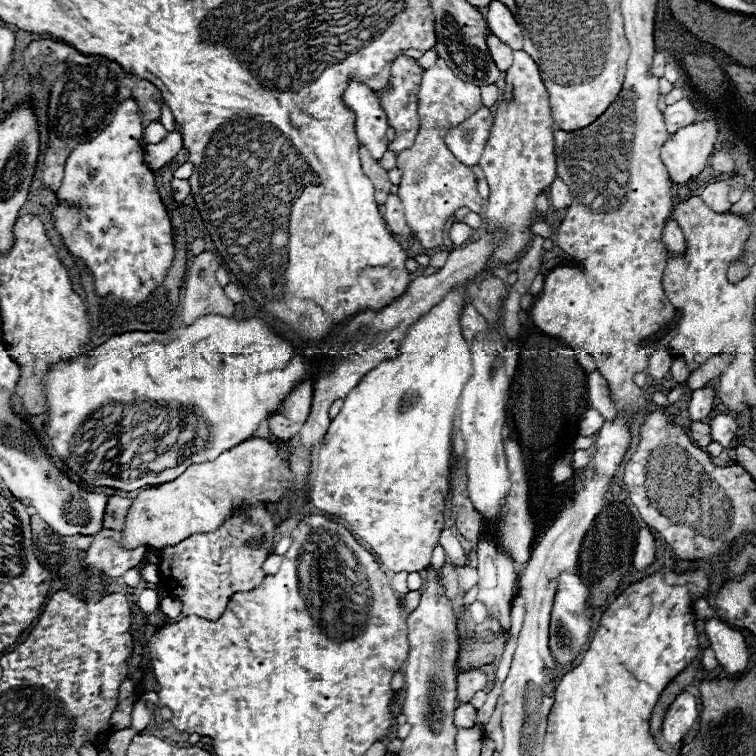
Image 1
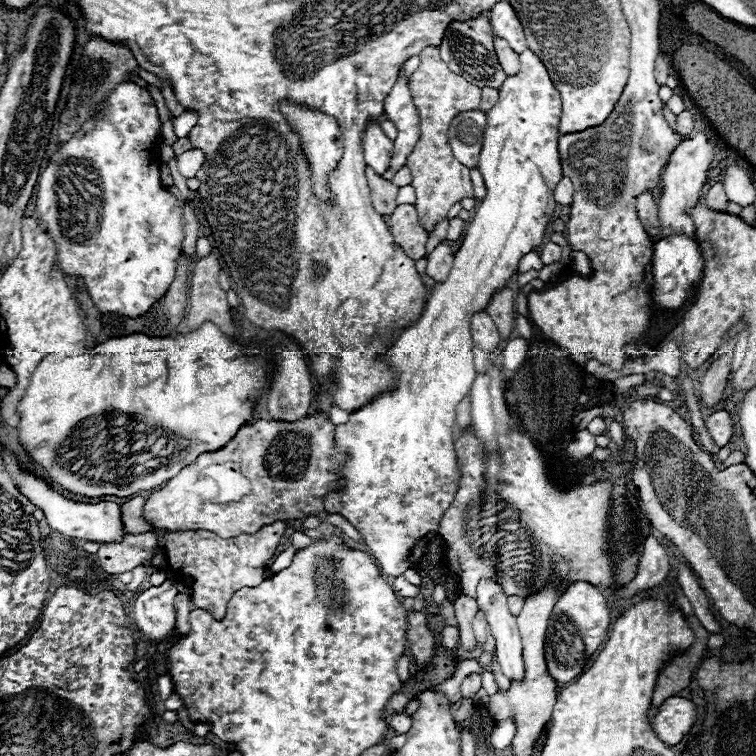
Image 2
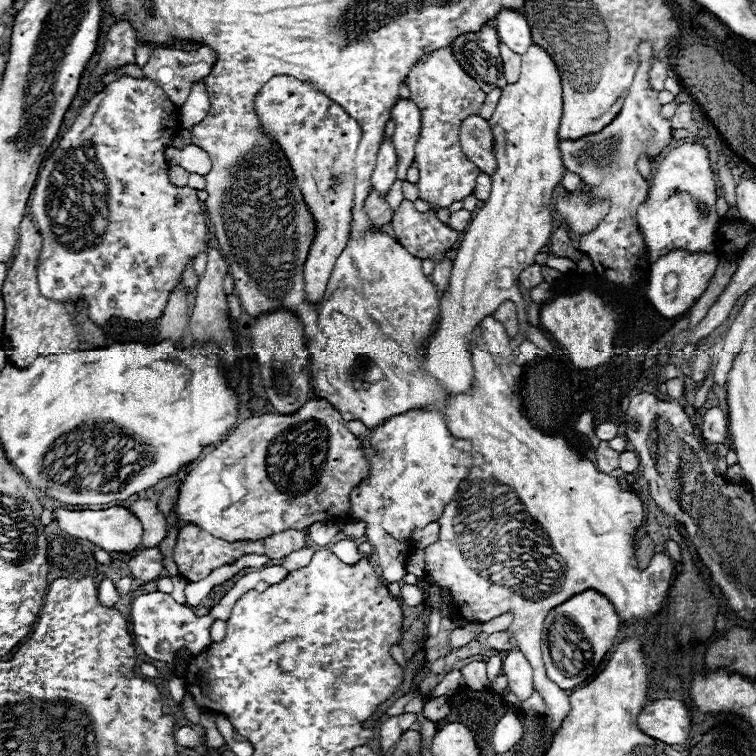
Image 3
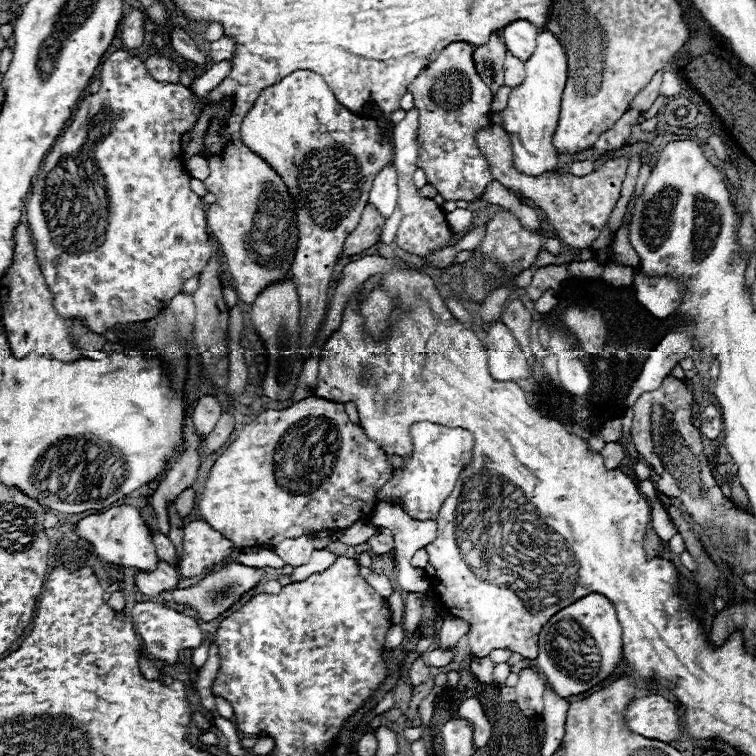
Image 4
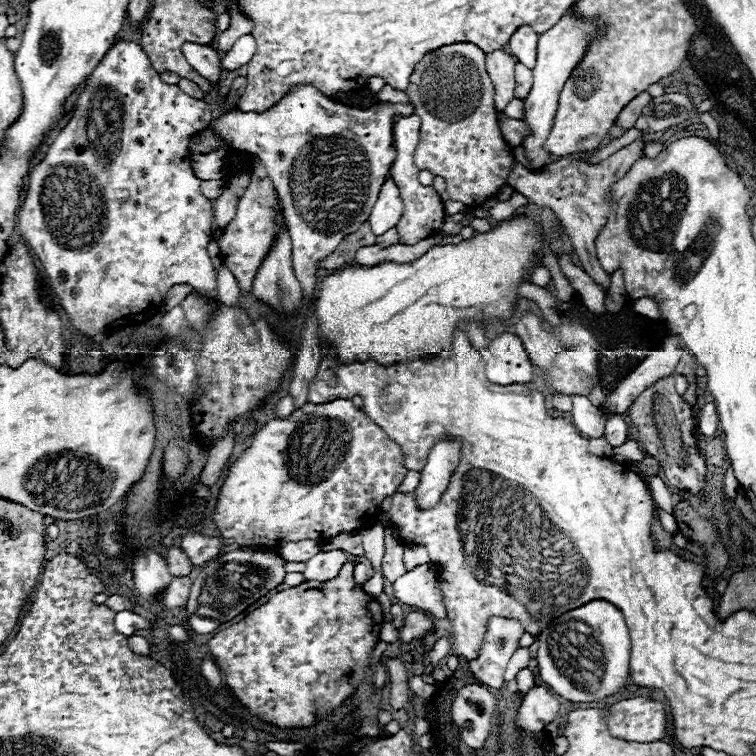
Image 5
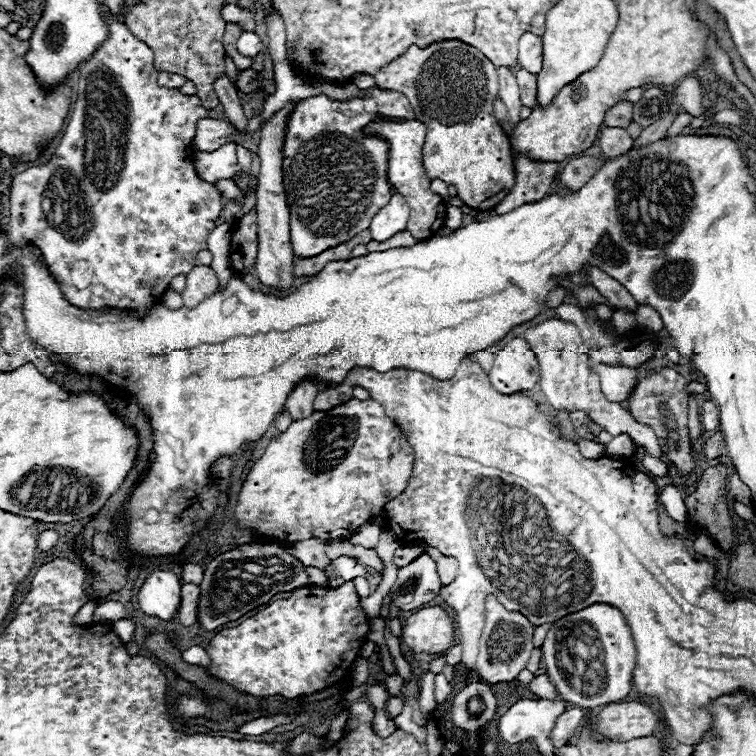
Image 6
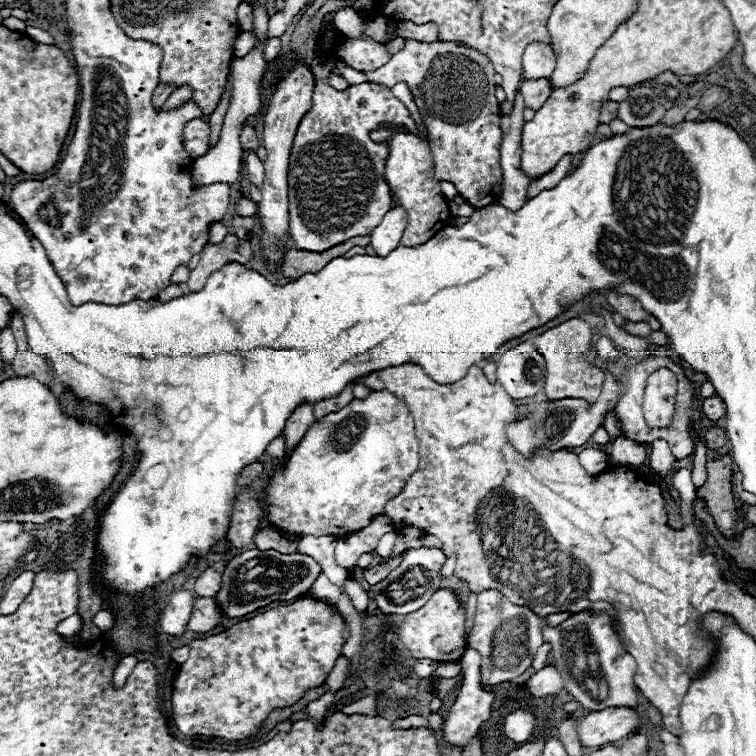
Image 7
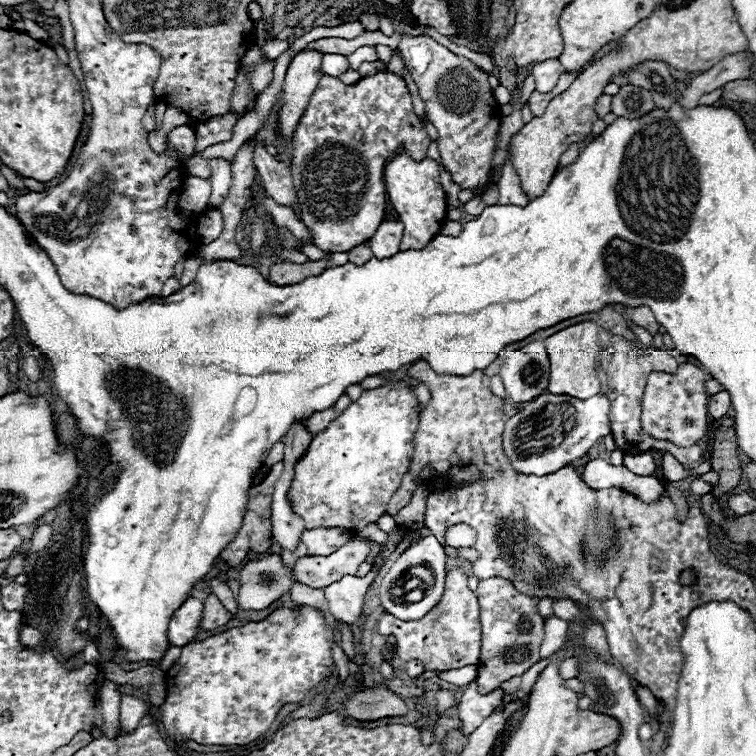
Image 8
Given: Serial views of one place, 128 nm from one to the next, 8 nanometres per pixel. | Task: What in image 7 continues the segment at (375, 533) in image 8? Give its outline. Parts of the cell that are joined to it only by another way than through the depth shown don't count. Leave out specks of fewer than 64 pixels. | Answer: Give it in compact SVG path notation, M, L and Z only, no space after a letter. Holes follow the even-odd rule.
M388 532L388 534L384 534L384 536L380 538L380 542L378 542L378 546L376 546L376 552L378 552L382 558L386 558L386 556L392 554L394 544L396 544L396 534L394 534L394 532Z

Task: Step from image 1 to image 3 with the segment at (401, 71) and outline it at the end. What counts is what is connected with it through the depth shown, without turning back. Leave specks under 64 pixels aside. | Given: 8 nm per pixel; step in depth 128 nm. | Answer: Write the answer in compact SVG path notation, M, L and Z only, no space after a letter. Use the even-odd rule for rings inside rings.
M398 98L390 114L392 114L392 120L396 122L396 132L392 136L392 144L398 154L396 174L400 180L404 180L406 170L414 160L414 146L420 136L420 110L412 100Z

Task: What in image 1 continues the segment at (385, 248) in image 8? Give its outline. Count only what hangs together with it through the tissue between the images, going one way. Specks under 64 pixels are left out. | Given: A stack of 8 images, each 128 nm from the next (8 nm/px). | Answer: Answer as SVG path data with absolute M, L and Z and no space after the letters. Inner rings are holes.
M350 80L344 94L344 104L354 112L354 128L362 146L370 150L370 154L380 160L388 150L386 140L386 114L380 108L378 96L360 80Z

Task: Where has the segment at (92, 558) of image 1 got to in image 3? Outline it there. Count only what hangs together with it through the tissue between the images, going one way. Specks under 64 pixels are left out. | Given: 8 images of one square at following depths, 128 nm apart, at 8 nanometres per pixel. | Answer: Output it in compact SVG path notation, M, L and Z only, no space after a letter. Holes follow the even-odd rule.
M140 548L140 550L130 552L130 554L116 552L116 554L112 554L112 558L124 562L130 568L130 572L134 574L134 578L138 578L142 582L156 580L164 568L162 554L158 548Z

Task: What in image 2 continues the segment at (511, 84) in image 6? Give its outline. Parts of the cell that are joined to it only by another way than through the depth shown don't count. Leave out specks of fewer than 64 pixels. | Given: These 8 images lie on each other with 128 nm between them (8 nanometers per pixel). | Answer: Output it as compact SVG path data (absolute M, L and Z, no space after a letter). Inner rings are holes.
M478 14L476 18L470 18L470 20L452 20L444 32L444 38L442 38L442 44L438 46L440 48L440 56L444 58L444 62L448 64L448 68L456 74L460 74L462 78L466 78L468 82L484 88L484 86L490 86L490 88L500 88L504 84L504 70L500 68L500 62L496 58L496 52L494 52L494 34L492 34L492 26L488 22L488 18L484 14Z

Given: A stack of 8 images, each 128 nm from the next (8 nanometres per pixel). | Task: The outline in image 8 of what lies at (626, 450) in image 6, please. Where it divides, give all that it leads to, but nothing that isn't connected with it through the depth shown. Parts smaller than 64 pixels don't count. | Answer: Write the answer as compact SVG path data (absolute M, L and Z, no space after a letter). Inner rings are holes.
M644 452L644 454L624 454L622 464L638 474L638 476L652 476L656 472L656 460L652 458L652 452Z

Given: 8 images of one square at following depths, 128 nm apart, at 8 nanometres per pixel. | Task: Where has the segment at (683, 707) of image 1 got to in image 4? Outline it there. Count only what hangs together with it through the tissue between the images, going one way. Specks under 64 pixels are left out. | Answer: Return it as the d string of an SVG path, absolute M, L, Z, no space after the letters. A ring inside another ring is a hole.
M662 696L636 698L626 710L626 724L632 732L660 742L676 742L682 736L676 706Z

